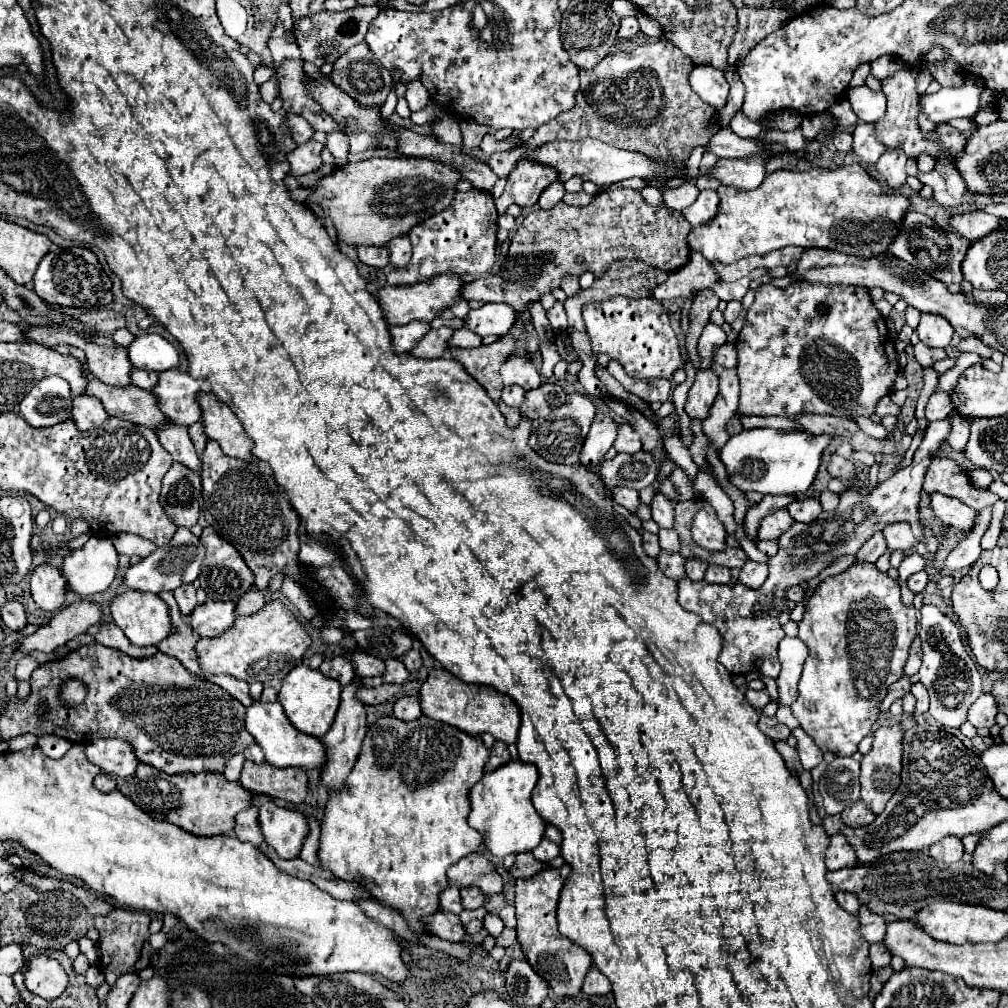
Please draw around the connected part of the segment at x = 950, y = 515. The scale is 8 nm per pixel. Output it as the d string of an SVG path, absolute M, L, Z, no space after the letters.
M943 495L931 497L931 511L943 523L947 523L951 527L957 527L959 531L971 531L975 521L977 521L975 509L967 507L963 501L953 499L953 497L943 497Z

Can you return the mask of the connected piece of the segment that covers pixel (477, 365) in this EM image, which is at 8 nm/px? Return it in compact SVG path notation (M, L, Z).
M511 335L499 337L491 345L481 345L475 349L451 349L451 357L457 359L469 375L473 375L489 393L493 401L499 401L501 397L501 365L517 353L517 343Z

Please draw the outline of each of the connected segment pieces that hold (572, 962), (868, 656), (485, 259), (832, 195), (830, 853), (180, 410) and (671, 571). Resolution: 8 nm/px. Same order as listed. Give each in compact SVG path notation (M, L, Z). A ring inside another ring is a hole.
M565 863L559 869L543 869L535 873L533 877L517 879L515 883L517 941L527 961L535 969L535 973L545 977L545 981L557 995L567 995L567 997L577 995L581 991L583 977L587 975L587 969L593 963L591 957L585 953L585 949L581 949L579 945L575 945L573 941L569 941L557 931L557 917L555 917L557 899L569 873L571 873L571 867Z
M857 563L841 575L827 577L807 599L805 617L799 623L799 639L809 647L809 657L805 659L803 677L799 681L799 699L791 705L791 711L799 719L801 729L813 737L821 751L851 757L859 741L871 733L887 687L903 677L909 647L917 635L915 625L917 611L913 605L901 601L899 583L887 573L881 573L873 563Z
M479 189L457 193L447 209L411 229L409 239L413 245L413 257L405 265L405 269L391 271L387 275L387 285L401 287L423 283L429 277L445 273L445 269L447 273L457 275L489 273L495 263L493 247L497 245L497 211L491 193Z
M849 163L833 171L821 167L813 167L809 171L779 169L775 173L769 173L755 191L741 191L731 185L721 185L717 191L721 197L721 207L715 221L711 221L711 225L707 227L691 229L689 233L689 247L701 251L711 263L735 263L747 255L763 255L775 249L783 249L787 245L833 249L861 259L879 257L889 251L889 245L899 235L903 217L911 207L909 197L883 193L879 181L873 179L859 163Z
M843 833L831 835L831 843L829 843L827 853L825 853L825 865L829 871L857 865L855 851L851 849L851 845L847 845L847 839L843 837Z
M169 369L159 373L159 381L153 387L153 393L159 401L161 413L177 425L189 427L191 423L201 419L201 409L195 401L201 391L203 381L189 377L179 369Z
M661 549L657 555L657 565L667 577L671 577L675 581L679 581L685 575L685 567L683 567L685 559L681 557L681 553L671 553L671 551Z

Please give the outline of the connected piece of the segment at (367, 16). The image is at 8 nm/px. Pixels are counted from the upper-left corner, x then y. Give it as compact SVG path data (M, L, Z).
M379 5L355 7L355 9L341 11L341 13L323 11L323 13L295 21L295 39L301 49L301 59L315 63L317 67L321 67L323 63L335 63L347 49L351 49L353 45L357 45L365 39L365 33L367 33L371 21L379 15L379 11L381 11Z

